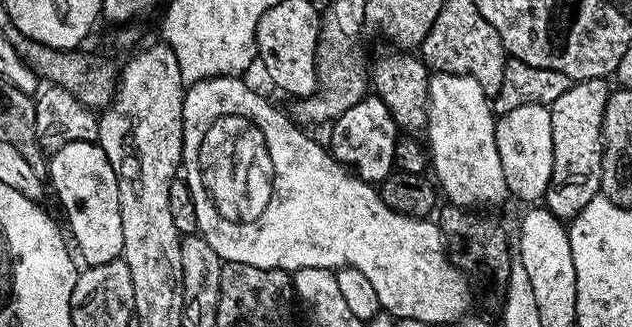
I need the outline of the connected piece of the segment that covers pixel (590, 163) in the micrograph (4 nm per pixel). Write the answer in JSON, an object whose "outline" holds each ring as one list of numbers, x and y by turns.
{"outline":[[603,78,575,81,570,84,568,91,560,95,548,107,552,119,552,179,546,188,544,198,545,208,552,215,563,219,572,219,594,197,599,196,602,187,602,124,604,123,604,107,608,103,611,86]]}

